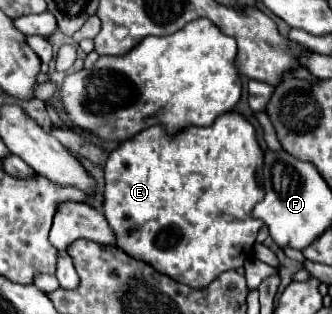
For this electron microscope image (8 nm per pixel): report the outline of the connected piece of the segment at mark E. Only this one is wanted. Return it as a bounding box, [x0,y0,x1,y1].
[103,112,263,290]

